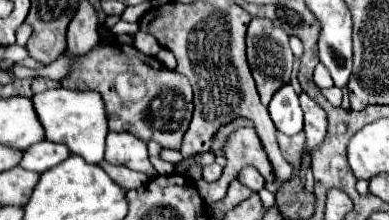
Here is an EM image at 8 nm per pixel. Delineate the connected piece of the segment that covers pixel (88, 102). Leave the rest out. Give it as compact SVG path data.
M57 87L57 89L49 89L33 95L33 103L45 127L45 139L67 145L71 153L83 157L87 163L101 163L105 159L105 137L109 133L109 127L107 127L105 105L97 91Z

